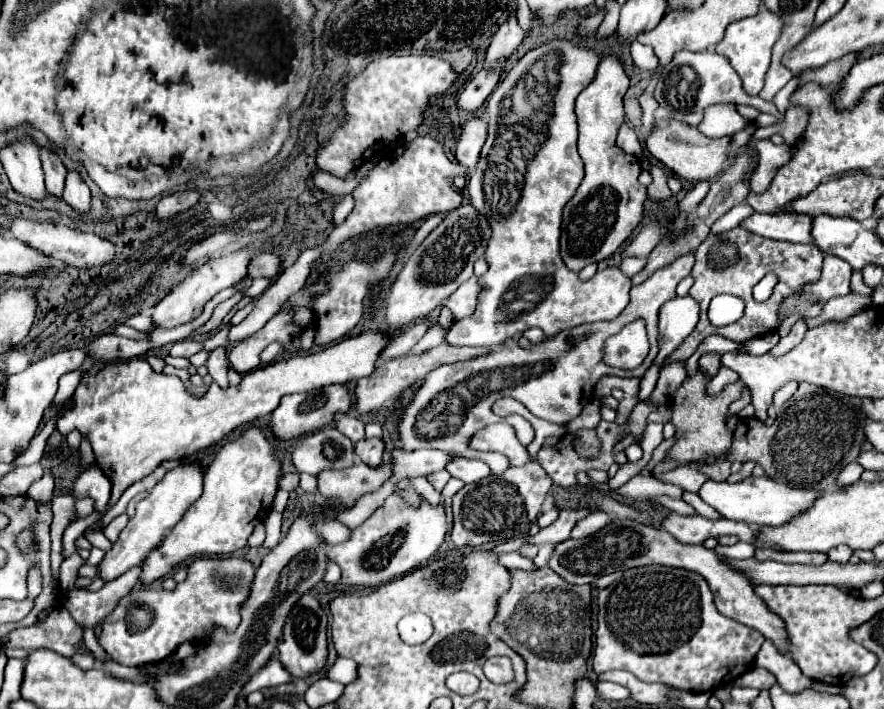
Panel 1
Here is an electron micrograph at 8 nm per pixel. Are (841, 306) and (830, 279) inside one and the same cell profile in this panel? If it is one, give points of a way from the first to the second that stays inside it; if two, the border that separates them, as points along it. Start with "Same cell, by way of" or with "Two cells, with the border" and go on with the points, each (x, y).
Two cells, with the border (805, 320), (819, 317), (829, 300), (851, 292)

